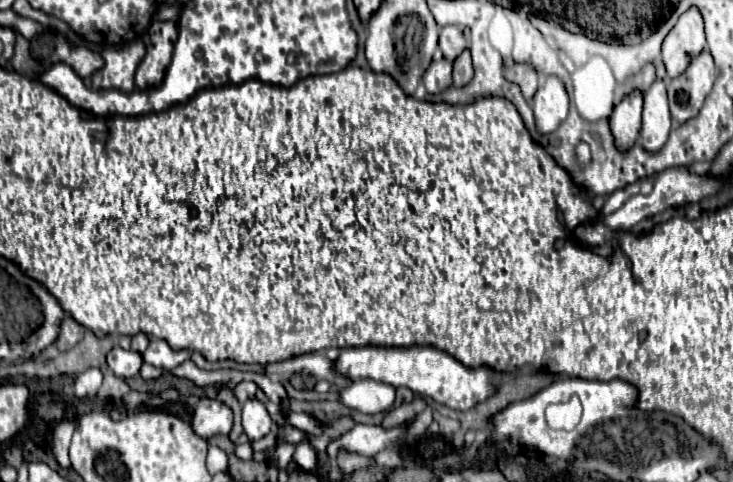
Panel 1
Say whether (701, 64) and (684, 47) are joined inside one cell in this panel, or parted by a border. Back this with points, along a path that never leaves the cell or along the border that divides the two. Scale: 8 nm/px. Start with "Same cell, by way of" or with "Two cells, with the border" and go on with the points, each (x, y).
Two cells, with the border (667, 79), (678, 77), (678, 75), (684, 73), (692, 57), (700, 54), (701, 50), (706, 48)

